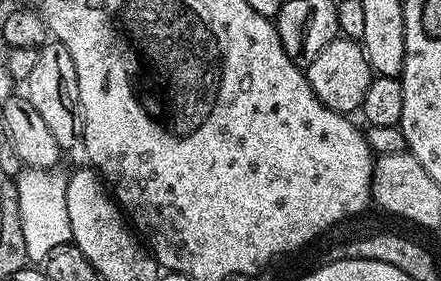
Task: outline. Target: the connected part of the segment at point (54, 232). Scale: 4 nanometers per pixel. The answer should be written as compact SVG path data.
M23 168L16 178L19 199L19 219L20 228L24 235L27 259L30 263L45 262L46 256L56 247L71 244L72 225L68 223L68 195L66 194L65 172L61 173L61 168L53 169L28 169Z

